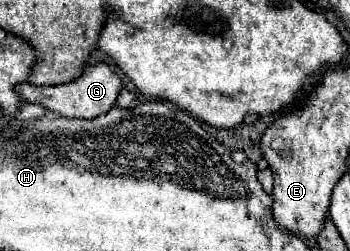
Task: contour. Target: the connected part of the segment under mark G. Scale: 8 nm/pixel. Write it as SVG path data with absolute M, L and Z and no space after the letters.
M107 63L85 67L83 75L77 81L71 81L71 83L65 83L65 85L31 85L31 83L21 83L17 87L17 91L29 103L41 103L45 109L55 111L55 113L59 113L63 117L83 117L83 119L93 119L97 115L107 113L111 107L115 107L121 89L123 89L121 79L117 77L117 73Z

